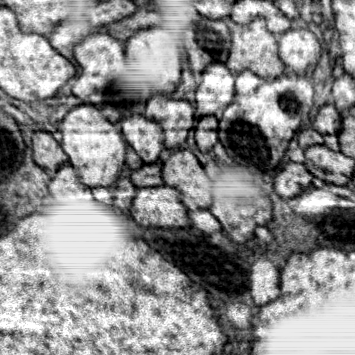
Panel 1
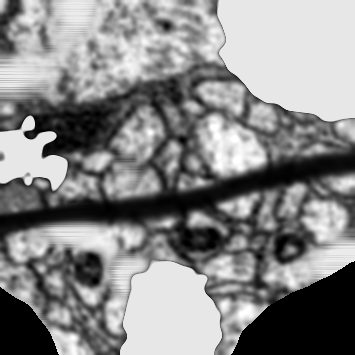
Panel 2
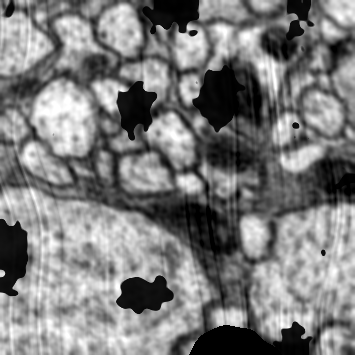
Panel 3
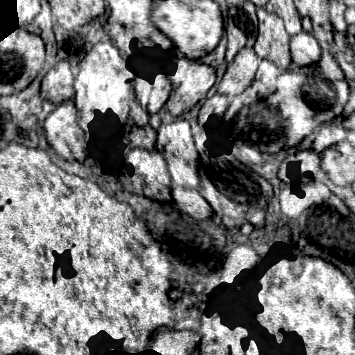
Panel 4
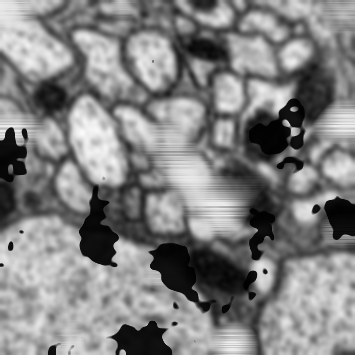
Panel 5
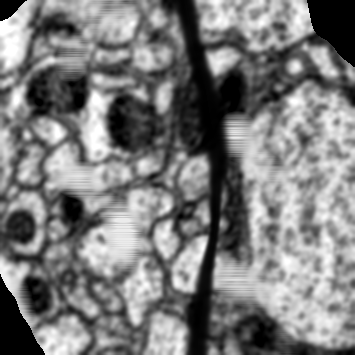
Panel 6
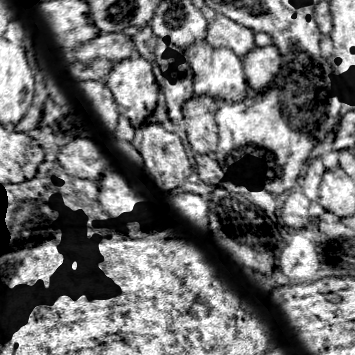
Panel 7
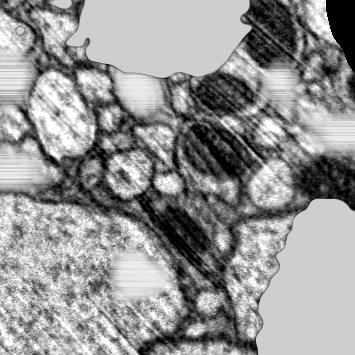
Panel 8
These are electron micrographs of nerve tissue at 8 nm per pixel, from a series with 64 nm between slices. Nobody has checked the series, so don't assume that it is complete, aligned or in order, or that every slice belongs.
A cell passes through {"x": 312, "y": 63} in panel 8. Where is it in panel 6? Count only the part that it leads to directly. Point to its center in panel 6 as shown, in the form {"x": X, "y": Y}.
{"x": 61, "y": 38}

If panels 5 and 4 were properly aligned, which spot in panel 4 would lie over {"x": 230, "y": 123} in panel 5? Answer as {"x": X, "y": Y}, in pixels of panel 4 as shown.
{"x": 223, "y": 102}

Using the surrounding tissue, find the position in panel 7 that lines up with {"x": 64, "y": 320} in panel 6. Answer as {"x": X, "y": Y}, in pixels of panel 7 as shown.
{"x": 88, "y": 30}

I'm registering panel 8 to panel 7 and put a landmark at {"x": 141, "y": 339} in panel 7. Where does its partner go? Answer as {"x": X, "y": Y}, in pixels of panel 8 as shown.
{"x": 61, "y": 313}

